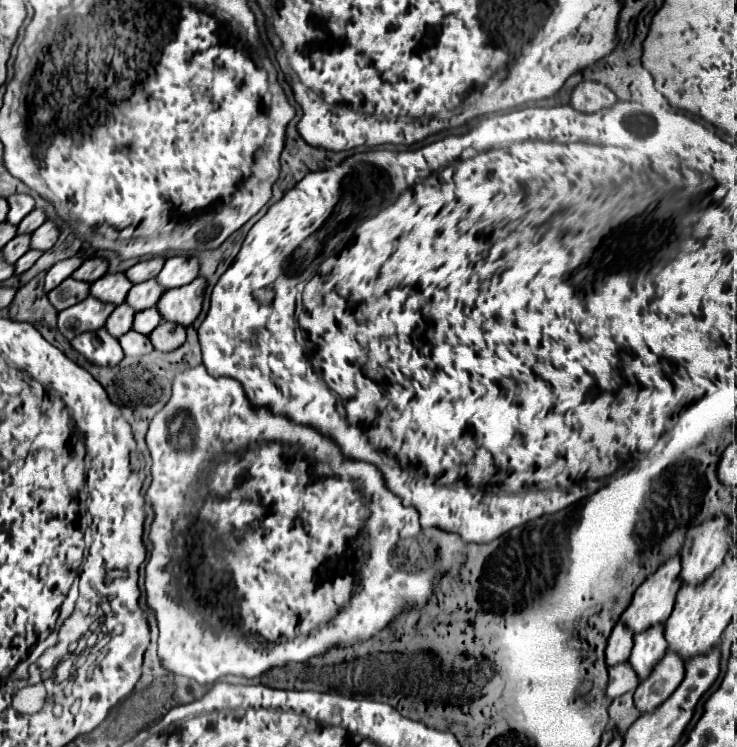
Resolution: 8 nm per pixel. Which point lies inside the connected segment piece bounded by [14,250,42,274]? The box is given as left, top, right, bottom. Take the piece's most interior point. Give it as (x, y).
(31, 256)

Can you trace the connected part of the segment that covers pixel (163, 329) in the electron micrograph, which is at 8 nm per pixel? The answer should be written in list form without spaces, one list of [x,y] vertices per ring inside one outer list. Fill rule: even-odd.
[[[162,320],[162,324],[158,324],[152,330],[150,340],[152,340],[152,344],[154,344],[156,350],[170,352],[170,350],[176,350],[178,346],[184,344],[184,340],[186,340],[186,328],[182,324],[172,324],[172,322]]]

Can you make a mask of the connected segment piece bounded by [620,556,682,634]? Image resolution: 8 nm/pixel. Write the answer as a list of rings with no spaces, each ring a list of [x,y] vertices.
[[[674,556],[636,588],[632,602],[620,620],[636,634],[644,632],[652,624],[666,622],[680,586],[680,558]]]

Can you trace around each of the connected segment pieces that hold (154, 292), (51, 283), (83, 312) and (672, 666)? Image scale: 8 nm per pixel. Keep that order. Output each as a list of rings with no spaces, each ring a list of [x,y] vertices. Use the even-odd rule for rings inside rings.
[[[152,278],[152,280],[146,280],[144,284],[134,284],[126,296],[126,302],[136,310],[146,310],[146,308],[152,308],[156,306],[156,302],[160,300],[160,296],[164,294],[164,288],[160,288],[160,284]]]
[[[74,256],[74,258],[68,258],[68,260],[62,260],[58,264],[54,264],[48,272],[46,272],[46,292],[50,292],[52,288],[56,288],[60,282],[64,282],[66,278],[72,276],[74,270],[78,270],[78,266],[82,264],[84,260],[80,256]]]
[[[88,296],[86,300],[66,308],[58,314],[58,330],[68,340],[72,340],[74,336],[78,336],[82,332],[98,330],[100,326],[106,324],[106,320],[114,308],[116,308],[114,304],[104,304],[102,300]]]
[[[668,648],[664,660],[660,660],[654,672],[638,684],[634,692],[636,708],[640,712],[652,712],[678,688],[682,678],[684,678],[684,660],[680,660],[680,656],[676,656],[676,652]]]

